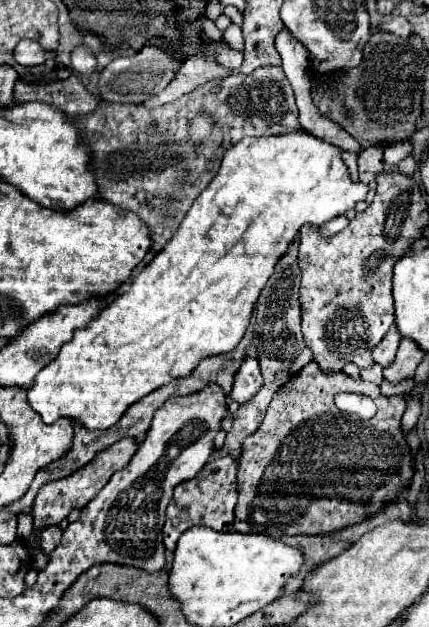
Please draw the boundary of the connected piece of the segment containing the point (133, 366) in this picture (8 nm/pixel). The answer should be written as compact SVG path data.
M304 129L286 133L286 135L244 137L242 141L238 141L236 145L232 145L226 151L226 155L222 159L222 165L220 165L220 171L216 173L216 177L212 179L212 183L196 197L192 209L184 217L184 221L182 221L180 229L176 231L176 235L172 237L172 241L140 273L136 273L130 283L122 285L122 293L116 295L116 299L110 303L110 307L106 307L90 323L90 327L74 331L74 339L68 341L60 349L60 353L56 355L56 359L52 363L48 363L40 371L40 375L36 377L32 389L28 389L28 403L30 403L30 407L36 413L40 413L40 417L42 417L44 423L52 423L58 417L70 417L70 419L82 423L88 429L108 429L108 427L112 427L124 415L124 411L132 403L136 403L144 395L152 393L154 389L170 383L172 379L190 375L190 371L198 365L200 359L204 359L208 355L220 355L220 353L232 351L240 343L240 339L242 339L242 335L244 335L244 331L248 327L248 321L250 321L254 303L258 301L258 295L260 295L262 287L266 285L268 277L272 275L278 259L288 251L290 243L296 239L300 227L302 225L318 225L318 227L322 227L324 223L332 221L334 217L344 215L348 209L354 209L354 205L358 201L364 201L366 195L368 195L368 185L364 185L360 181L352 181L350 169L348 169L348 165L342 159L342 149L338 145L334 145L334 143L328 143L326 139L320 139L320 137L316 137L316 135L312 135L312 133L304 131Z

